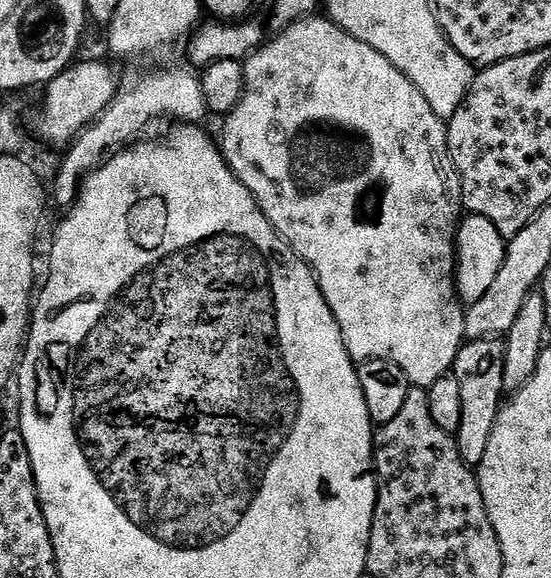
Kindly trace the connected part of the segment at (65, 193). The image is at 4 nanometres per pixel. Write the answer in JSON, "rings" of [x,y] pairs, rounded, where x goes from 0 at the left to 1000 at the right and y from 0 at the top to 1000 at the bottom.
{"rings":[[[334,112],[334,116],[238,116],[230,123],[230,131],[225,128],[220,137],[220,149],[211,161],[211,164],[205,168],[205,175],[198,183],[192,185],[192,189],[187,190],[185,196],[180,197],[178,206],[172,208],[171,213],[165,213],[158,221],[152,223],[152,227],[147,228],[143,235],[136,239],[136,246],[129,249],[127,254],[120,256],[118,266],[122,268],[114,275],[114,284],[107,289],[107,304],[100,310],[100,344],[103,349],[109,351],[111,356],[114,356],[114,362],[127,360],[129,353],[136,348],[136,339],[147,322],[147,313],[156,310],[160,303],[165,301],[167,296],[172,294],[176,289],[185,289],[191,277],[225,260],[232,251],[247,246],[254,239],[252,234],[258,230],[260,225],[265,223],[267,218],[272,216],[272,213],[281,213],[287,209],[287,206],[318,206],[310,209],[323,209],[327,215],[332,216],[361,216],[367,215],[370,209],[368,204],[377,204],[379,194],[376,190],[376,176],[372,175],[372,161],[365,154],[365,147],[361,145],[363,131],[356,128],[352,121],[345,114]]]}

